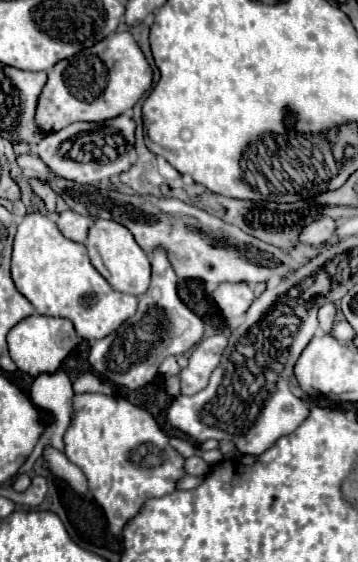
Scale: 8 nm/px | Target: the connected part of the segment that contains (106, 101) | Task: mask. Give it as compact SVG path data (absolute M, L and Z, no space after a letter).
M113 32L107 40L97 42L93 48L81 50L79 54L71 56L71 60L61 60L47 74L49 74L49 80L39 96L39 108L37 108L37 116L35 116L45 134L57 132L57 130L61 130L73 122L81 122L81 120L103 122L103 120L115 118L119 114L125 114L139 102L139 98L153 84L153 68L149 66L145 54L141 52L141 48L135 42L131 32Z

